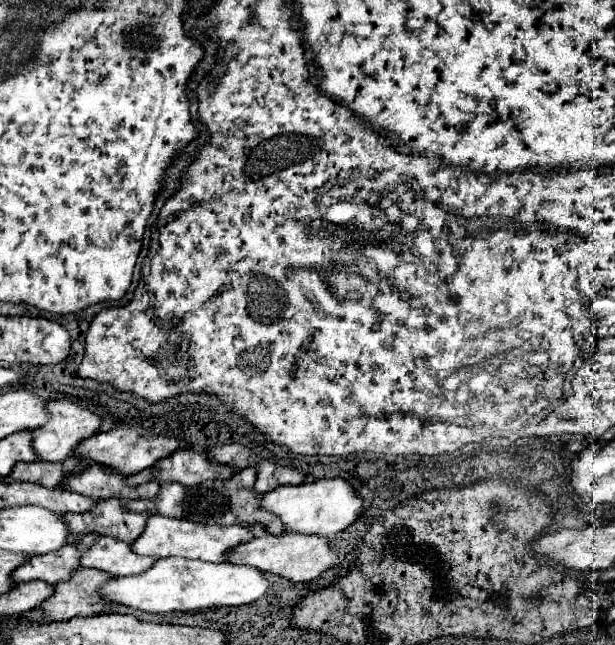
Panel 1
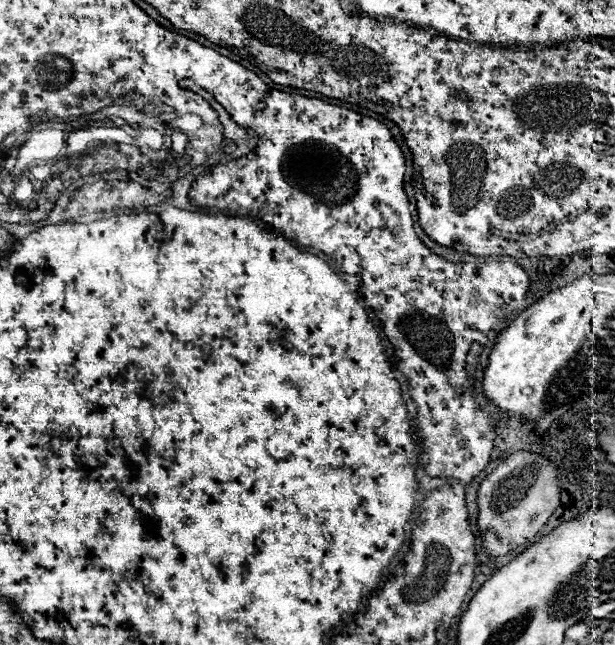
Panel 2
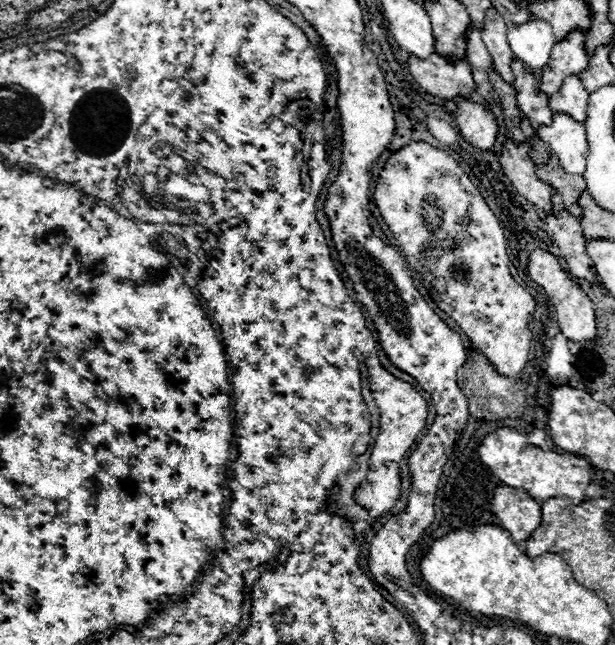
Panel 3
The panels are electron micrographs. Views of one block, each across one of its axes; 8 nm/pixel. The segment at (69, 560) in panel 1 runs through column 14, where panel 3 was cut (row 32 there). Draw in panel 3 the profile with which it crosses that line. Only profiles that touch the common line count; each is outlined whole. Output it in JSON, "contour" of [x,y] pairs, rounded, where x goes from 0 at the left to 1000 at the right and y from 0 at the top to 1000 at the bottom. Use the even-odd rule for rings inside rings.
{"contour":[[[930,47],[920,62],[911,62],[898,74],[898,87],[891,99],[881,105],[878,140],[891,149],[911,140],[911,130],[920,118],[943,115],[956,105],[956,84],[950,74],[950,50]]]}

